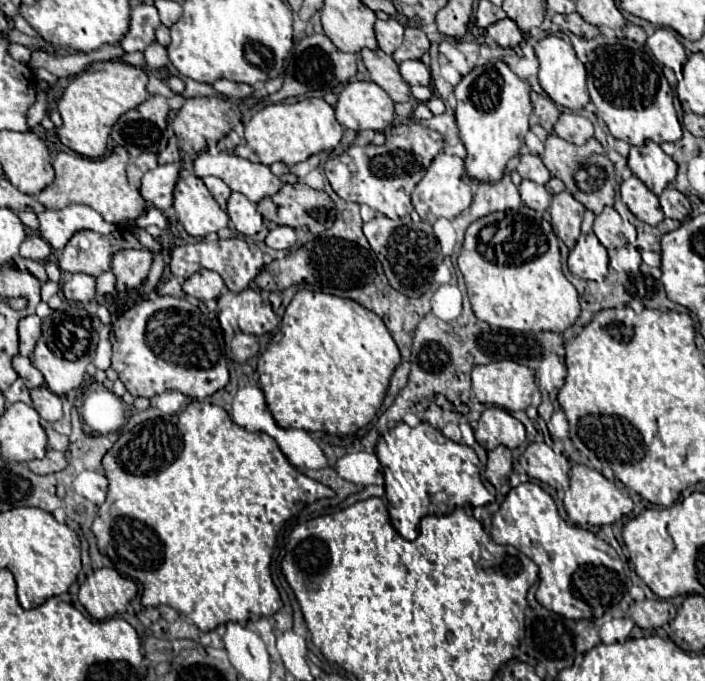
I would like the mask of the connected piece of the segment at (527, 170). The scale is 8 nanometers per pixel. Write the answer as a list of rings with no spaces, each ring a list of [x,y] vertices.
[[[520,154],[518,164],[516,164],[516,172],[522,178],[528,178],[536,184],[546,184],[550,180],[548,168],[542,164],[540,156],[534,156],[534,154]]]

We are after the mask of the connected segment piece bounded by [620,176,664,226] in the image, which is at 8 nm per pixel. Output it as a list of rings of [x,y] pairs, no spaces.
[[[630,176],[628,180],[622,182],[620,190],[622,190],[622,202],[630,208],[630,212],[638,220],[642,220],[650,226],[656,226],[658,222],[662,222],[664,214],[662,214],[656,194],[650,192],[640,178]]]

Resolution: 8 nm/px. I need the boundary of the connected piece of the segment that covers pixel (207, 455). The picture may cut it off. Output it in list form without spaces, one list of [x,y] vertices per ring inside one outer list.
[[[190,402],[180,414],[174,416],[160,416],[154,420],[146,420],[132,430],[126,430],[120,434],[116,444],[106,452],[102,458],[102,466],[106,472],[106,478],[110,480],[106,502],[98,508],[96,520],[92,524],[92,532],[96,534],[98,548],[102,554],[106,554],[114,568],[132,578],[134,582],[142,584],[142,604],[144,606],[172,606],[186,618],[190,618],[200,630],[214,630],[218,624],[226,622],[248,622],[262,616],[270,616],[282,608],[282,600],[278,594],[278,588],[272,582],[270,576],[270,564],[272,561],[272,548],[276,543],[276,535],[285,523],[293,517],[292,514],[300,512],[306,504],[312,504],[320,498],[332,498],[334,490],[304,476],[298,472],[288,458],[282,454],[274,438],[270,438],[264,432],[248,432],[246,428],[232,422],[232,418],[226,414],[224,408],[214,406],[210,402]]]

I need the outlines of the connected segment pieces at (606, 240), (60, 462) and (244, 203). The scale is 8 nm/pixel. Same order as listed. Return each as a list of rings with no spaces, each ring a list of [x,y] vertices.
[[[604,208],[602,214],[596,216],[594,220],[594,234],[598,236],[598,240],[610,248],[618,248],[628,244],[626,236],[624,236],[624,222],[620,218],[620,214],[614,208]]]
[[[48,450],[44,458],[40,460],[30,460],[28,468],[34,474],[52,474],[52,472],[60,472],[62,468],[66,468],[66,458],[62,452],[56,450]]]
[[[232,192],[228,198],[228,208],[226,208],[232,226],[244,234],[244,236],[254,236],[262,230],[262,216],[256,210],[256,204],[250,202],[244,194]]]

